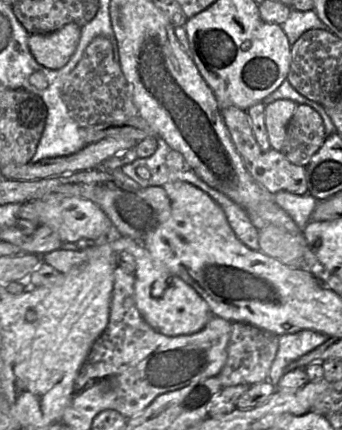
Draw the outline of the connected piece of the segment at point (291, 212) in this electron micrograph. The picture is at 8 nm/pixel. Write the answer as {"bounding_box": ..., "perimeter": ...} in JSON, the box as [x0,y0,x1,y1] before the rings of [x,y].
{"bounding_box":[272,191,319,229],"perimeter":[[[287,191],[276,193],[272,201],[282,208],[300,229],[311,220],[311,215],[319,202],[308,193],[294,194]]]}

